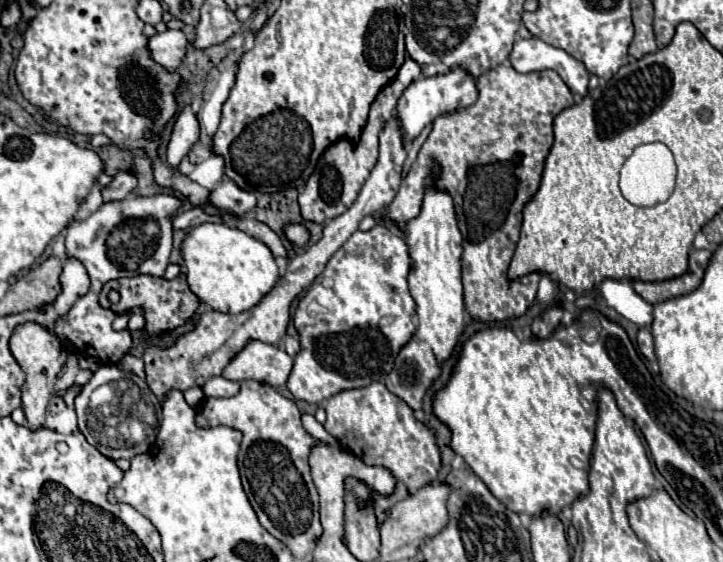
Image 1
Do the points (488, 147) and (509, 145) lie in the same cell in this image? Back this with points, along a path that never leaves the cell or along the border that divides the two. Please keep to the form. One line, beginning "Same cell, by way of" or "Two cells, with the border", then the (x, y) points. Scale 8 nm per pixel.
Same cell, by way of (499, 146)

